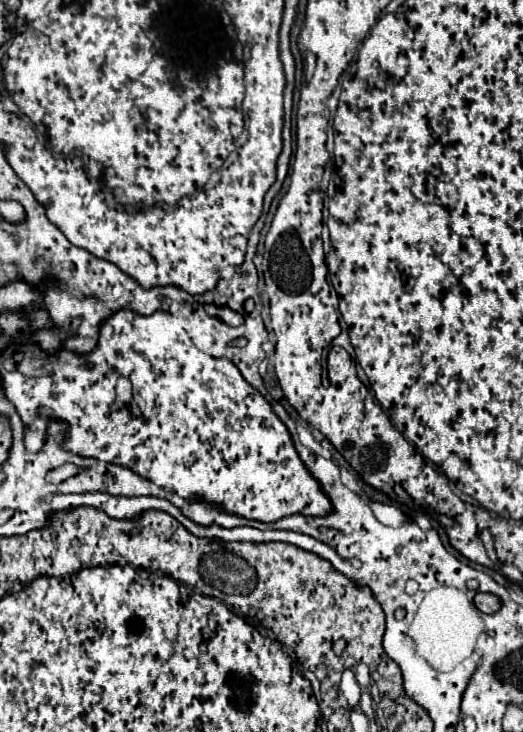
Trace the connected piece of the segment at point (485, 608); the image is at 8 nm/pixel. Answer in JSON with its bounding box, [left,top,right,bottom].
[474,592,502,614]

